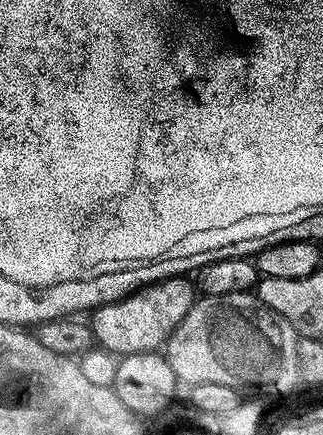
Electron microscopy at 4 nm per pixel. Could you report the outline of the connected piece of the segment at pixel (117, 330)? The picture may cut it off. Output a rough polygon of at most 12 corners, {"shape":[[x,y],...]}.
{"shape":[[169,277],[103,305],[100,350],[155,353],[184,324],[197,285]]}

